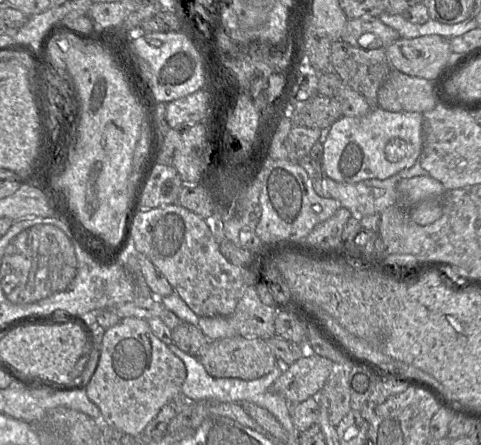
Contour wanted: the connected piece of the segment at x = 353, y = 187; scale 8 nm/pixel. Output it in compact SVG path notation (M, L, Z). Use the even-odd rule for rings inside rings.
M420 157L410 168L403 169L384 180L372 178L355 183L342 183L329 178L323 173L322 186L328 191L331 198L340 203L341 207L347 208L350 211L351 216L361 220L364 216L375 213L381 214L387 207L397 205L397 184L402 179L415 176L429 176L429 173L420 165Z

